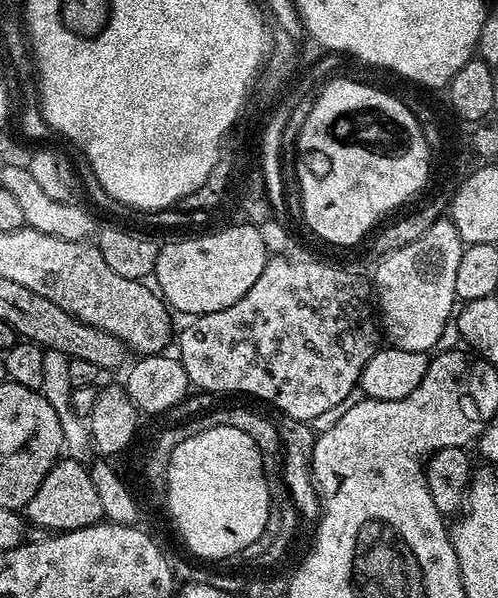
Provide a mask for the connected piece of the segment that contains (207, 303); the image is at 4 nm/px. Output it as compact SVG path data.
M241 222L233 226L211 235L178 239L175 243L163 242L159 246L152 279L175 312L183 311L186 317L216 313L240 301L240 297L256 285L256 277L264 273L268 258L264 240L257 226Z

